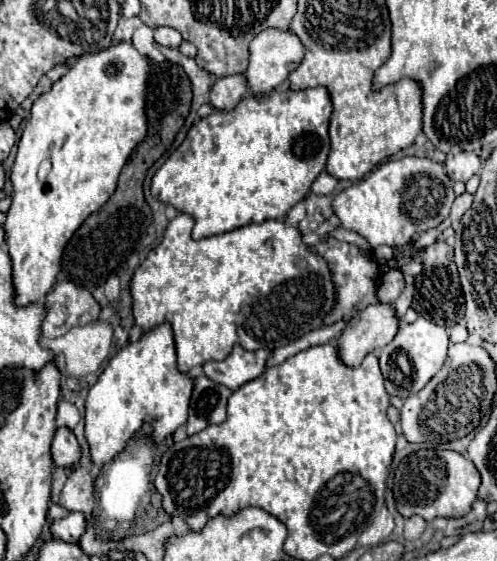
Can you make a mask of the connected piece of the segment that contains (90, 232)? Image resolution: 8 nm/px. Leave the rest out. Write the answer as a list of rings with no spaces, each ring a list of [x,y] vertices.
[[[152,63],[152,73],[148,81],[148,137],[134,149],[130,155],[126,167],[122,169],[118,189],[114,197],[96,213],[92,213],[82,227],[74,233],[74,237],[68,241],[64,255],[62,255],[62,273],[68,281],[72,281],[78,287],[84,287],[88,291],[94,291],[96,287],[104,285],[106,279],[120,271],[120,267],[128,261],[128,257],[138,249],[140,241],[146,237],[146,229],[152,223],[152,211],[148,203],[144,201],[142,183],[146,177],[148,167],[164,155],[164,151],[172,145],[176,133],[184,125],[188,111],[190,111],[192,91],[190,81],[182,67],[174,63]]]

